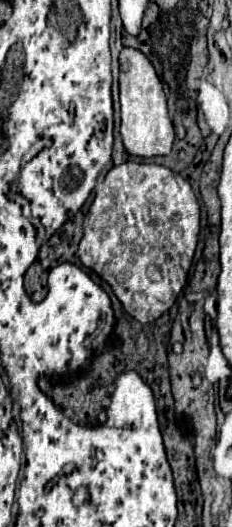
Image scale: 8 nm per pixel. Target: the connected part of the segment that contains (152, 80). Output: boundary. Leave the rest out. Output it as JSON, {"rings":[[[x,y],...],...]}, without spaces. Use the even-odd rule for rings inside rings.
{"rings":[[[123,47],[119,55],[119,64],[121,137],[125,149],[137,157],[167,155],[171,151],[175,133],[173,133],[173,123],[167,115],[167,97],[163,93],[163,85],[159,75],[155,73],[155,67],[141,49],[133,49],[133,47]]]}

